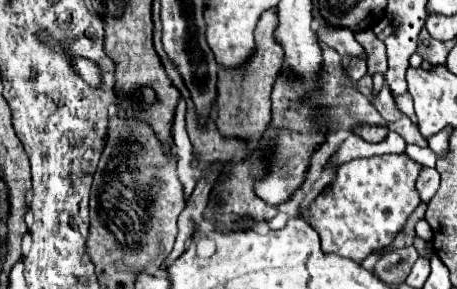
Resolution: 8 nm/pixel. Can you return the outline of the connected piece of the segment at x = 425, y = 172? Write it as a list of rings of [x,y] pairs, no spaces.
[[[423,168],[415,186],[417,186],[417,192],[421,196],[421,202],[429,202],[429,198],[439,188],[439,172],[435,168]]]

